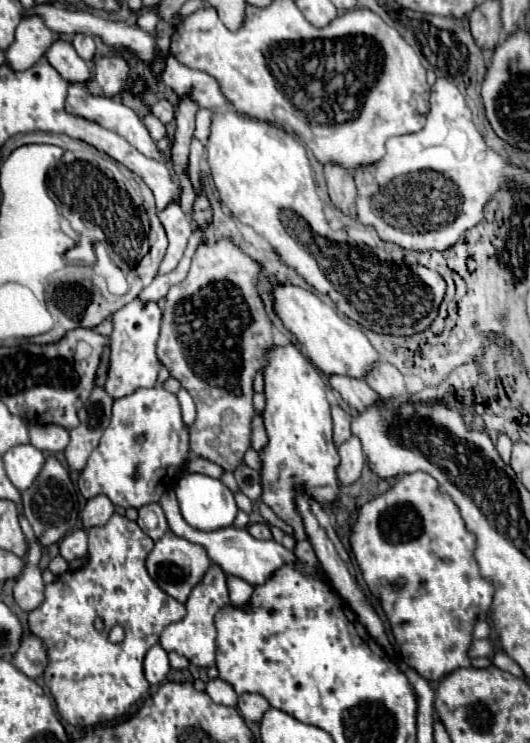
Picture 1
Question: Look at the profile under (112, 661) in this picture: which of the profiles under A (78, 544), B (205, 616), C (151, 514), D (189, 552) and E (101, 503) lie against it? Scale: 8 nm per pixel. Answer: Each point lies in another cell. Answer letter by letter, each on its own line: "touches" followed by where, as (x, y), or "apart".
A: touches (87, 543)
B: touches (173, 622)
C: touches (144, 531)
D: touches (155, 581)
E: touches (102, 525)

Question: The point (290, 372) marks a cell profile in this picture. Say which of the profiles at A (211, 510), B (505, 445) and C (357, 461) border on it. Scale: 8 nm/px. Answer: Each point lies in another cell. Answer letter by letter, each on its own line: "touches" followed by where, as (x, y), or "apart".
A: apart
B: apart
C: touches (336, 467)

